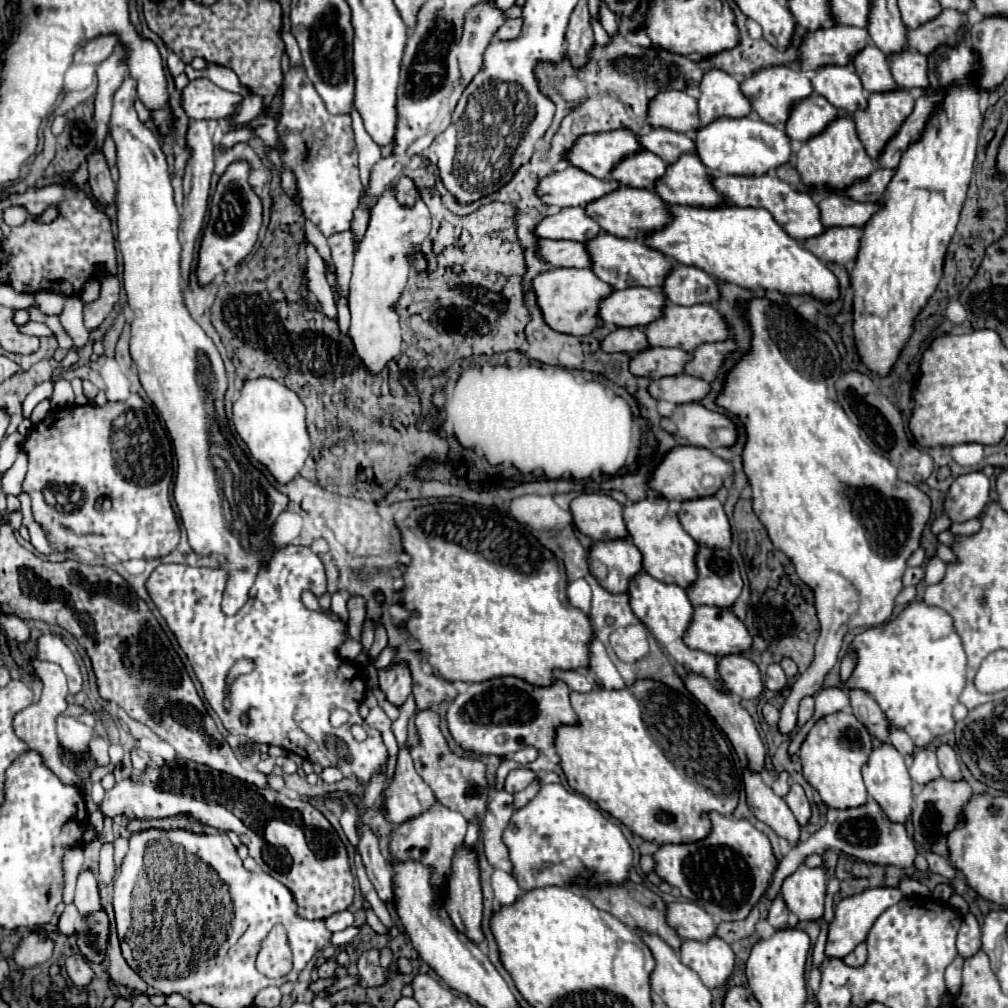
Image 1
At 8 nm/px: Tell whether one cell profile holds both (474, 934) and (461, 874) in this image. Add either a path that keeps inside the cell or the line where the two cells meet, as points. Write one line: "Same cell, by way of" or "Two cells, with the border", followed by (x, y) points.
Same cell, by way of (461, 908)

